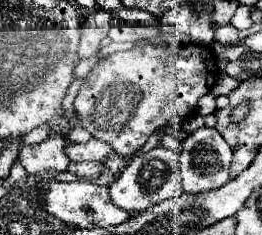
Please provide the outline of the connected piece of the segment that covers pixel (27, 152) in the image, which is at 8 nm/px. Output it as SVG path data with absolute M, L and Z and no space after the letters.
M51 135L37 145L27 145L19 151L17 161L27 169L27 173L35 179L35 183L45 183L55 179L57 173L63 173L63 165L71 161L61 151L63 135Z

